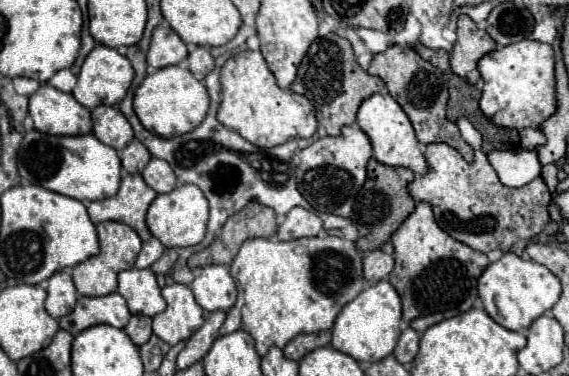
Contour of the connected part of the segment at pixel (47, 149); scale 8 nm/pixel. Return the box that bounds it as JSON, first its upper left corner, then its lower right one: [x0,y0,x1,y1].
[17,130,121,200]

